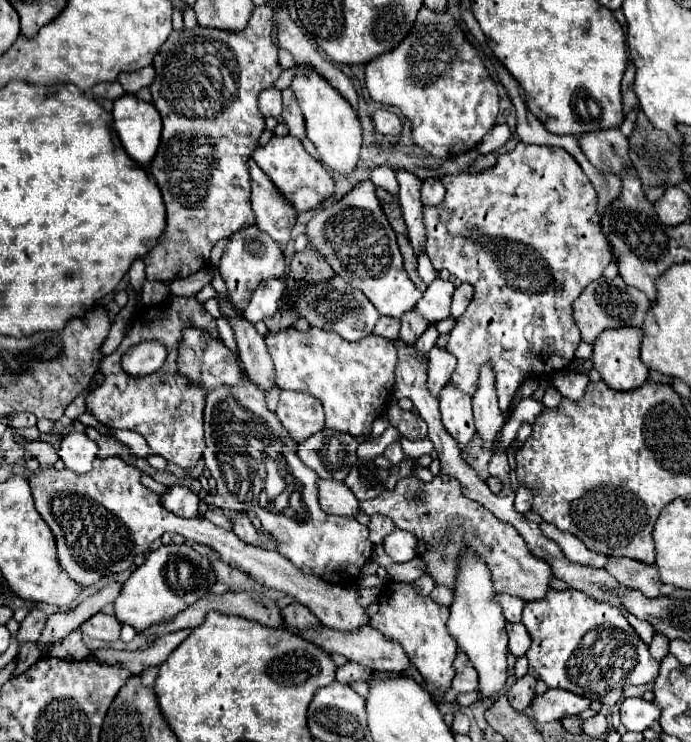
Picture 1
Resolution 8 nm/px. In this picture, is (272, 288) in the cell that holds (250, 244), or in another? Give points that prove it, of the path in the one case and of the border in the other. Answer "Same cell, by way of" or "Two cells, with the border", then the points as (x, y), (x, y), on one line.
Two cells, with the border (243, 312), (249, 304), (254, 290), (263, 281), (270, 278), (285, 279)

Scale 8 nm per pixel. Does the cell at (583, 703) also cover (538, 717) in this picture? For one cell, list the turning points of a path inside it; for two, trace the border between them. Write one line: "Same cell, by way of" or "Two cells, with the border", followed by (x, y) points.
Same cell, by way of (568, 702)

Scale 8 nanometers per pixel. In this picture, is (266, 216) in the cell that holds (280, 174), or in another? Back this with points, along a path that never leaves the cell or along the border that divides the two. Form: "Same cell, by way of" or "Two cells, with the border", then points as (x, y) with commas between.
Two cells, with the border (255, 163), (257, 163), (267, 177), (270, 177), (278, 192), (285, 198), (285, 201), (289, 202), (289, 205), (293, 206), (297, 213)

